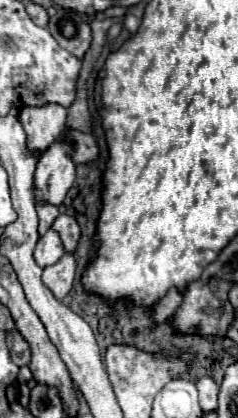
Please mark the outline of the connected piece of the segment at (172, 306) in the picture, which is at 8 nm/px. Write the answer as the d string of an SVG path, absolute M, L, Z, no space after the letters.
M169 290L169 294L167 294L165 298L161 298L159 304L155 306L155 312L153 312L153 316L151 316L151 324L153 324L153 326L163 324L163 322L179 308L181 298L183 298L183 296L181 296L177 290Z

